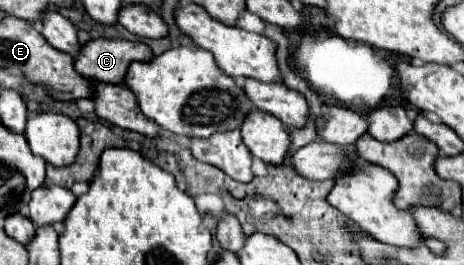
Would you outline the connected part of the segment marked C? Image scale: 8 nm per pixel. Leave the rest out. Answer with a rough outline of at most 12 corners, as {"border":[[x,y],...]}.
{"border":[[87,42],[75,70],[93,82],[123,84],[131,62],[149,62],[143,42]]}

